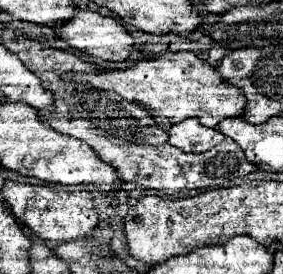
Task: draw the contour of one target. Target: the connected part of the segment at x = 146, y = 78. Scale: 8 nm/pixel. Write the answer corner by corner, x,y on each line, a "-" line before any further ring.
162,52
148,60
138,60
132,68
124,70
96,70
96,72
66,72
62,80
90,84
98,90
114,90
124,100
136,102
146,108
160,126
172,126
186,118
198,118
200,124
214,128
222,118
240,116
246,100
232,84
218,78
218,72
194,52

